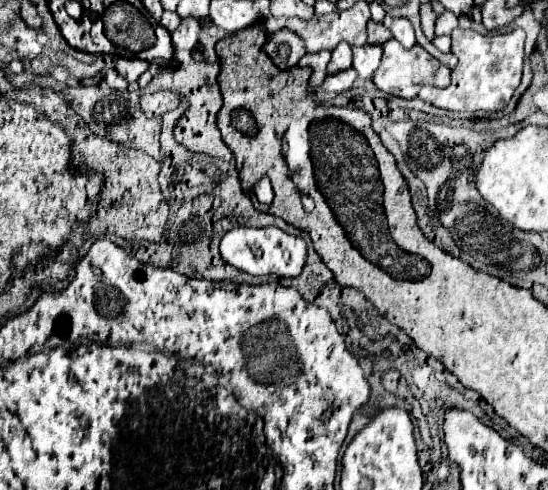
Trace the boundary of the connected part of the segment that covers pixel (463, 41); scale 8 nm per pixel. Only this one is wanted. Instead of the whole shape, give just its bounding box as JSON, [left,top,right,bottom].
[418,28,524,114]

